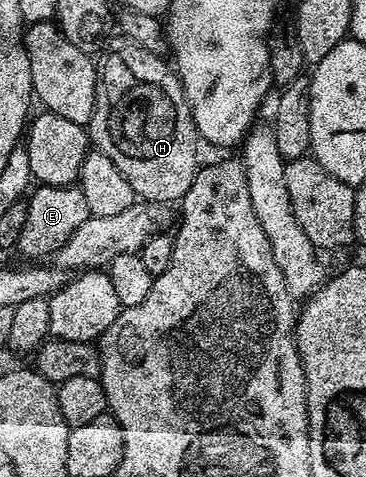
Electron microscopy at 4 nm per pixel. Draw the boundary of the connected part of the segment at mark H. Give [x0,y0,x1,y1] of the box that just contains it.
[86,42,198,202]

